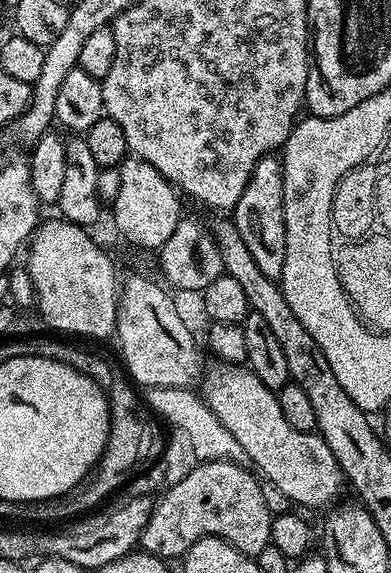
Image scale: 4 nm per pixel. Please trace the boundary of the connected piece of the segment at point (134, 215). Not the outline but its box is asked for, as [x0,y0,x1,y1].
[113,154,181,250]

